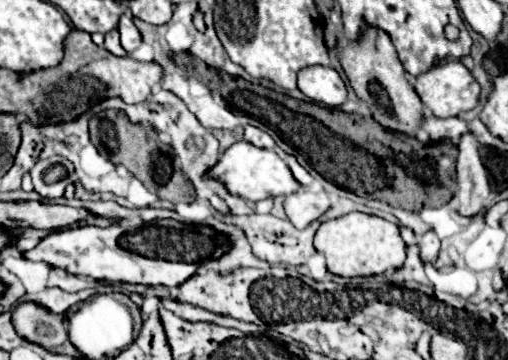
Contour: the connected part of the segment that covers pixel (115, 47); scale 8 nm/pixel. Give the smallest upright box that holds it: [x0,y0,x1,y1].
[103,28,127,56]

